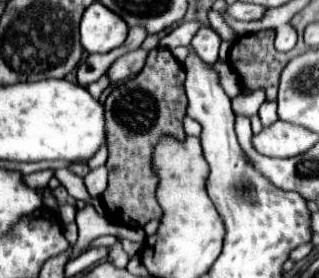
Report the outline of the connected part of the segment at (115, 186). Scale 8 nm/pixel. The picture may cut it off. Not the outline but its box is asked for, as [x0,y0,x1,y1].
[100,47,188,227]

